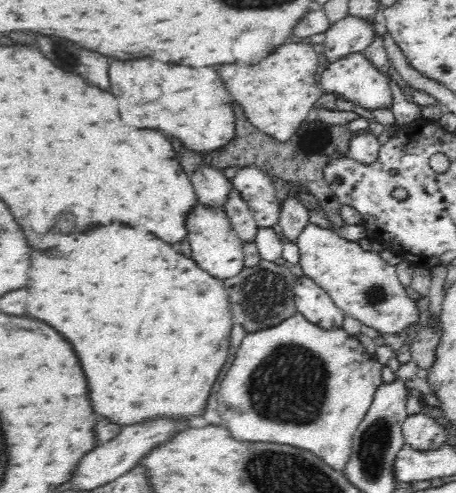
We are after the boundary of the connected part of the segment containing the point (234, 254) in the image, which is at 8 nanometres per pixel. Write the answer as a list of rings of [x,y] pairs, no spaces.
[[[196,201],[186,212],[185,225],[194,260],[210,274],[225,279],[236,276],[244,266],[243,241],[234,228],[224,205]]]

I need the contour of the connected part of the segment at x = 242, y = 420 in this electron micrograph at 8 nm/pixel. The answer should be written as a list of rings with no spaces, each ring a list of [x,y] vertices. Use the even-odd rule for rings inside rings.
[[[297,313],[294,317],[284,320],[281,324],[275,325],[274,327],[259,329],[257,332],[248,333],[242,340],[242,344],[239,345],[234,355],[232,365],[228,368],[228,372],[224,374],[224,380],[220,382],[220,390],[217,393],[218,413],[222,420],[224,420],[224,426],[238,440],[246,440],[246,442],[248,440],[252,440],[252,442],[258,442],[260,440],[260,442],[276,442],[276,444],[280,445],[298,446],[298,448],[312,451],[314,454],[322,457],[334,469],[344,471],[346,466],[348,466],[348,462],[350,462],[350,456],[352,456],[355,432],[358,426],[362,424],[374,400],[378,385],[382,384],[382,369],[384,366],[376,354],[366,352],[366,348],[364,348],[362,342],[357,337],[350,336],[344,330],[344,326],[335,325],[332,328],[323,328],[321,325],[310,321],[301,313]]]

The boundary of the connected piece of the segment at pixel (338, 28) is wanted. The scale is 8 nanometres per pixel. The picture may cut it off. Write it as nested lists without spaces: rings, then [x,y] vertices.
[[[350,12],[344,18],[333,22],[325,34],[326,39],[323,45],[326,46],[326,51],[323,54],[330,62],[352,53],[368,50],[372,46],[372,42],[376,42],[376,38],[378,38],[374,19],[362,15],[354,15]]]

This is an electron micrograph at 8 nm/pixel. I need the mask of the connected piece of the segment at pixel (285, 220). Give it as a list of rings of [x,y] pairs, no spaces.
[[[286,195],[281,199],[281,213],[279,214],[279,221],[277,227],[279,228],[282,236],[295,242],[299,232],[306,224],[308,224],[308,218],[310,210],[302,204],[302,200],[298,196]]]

